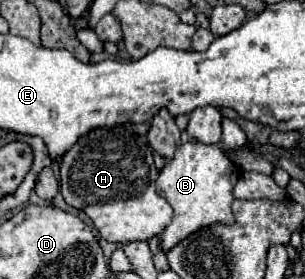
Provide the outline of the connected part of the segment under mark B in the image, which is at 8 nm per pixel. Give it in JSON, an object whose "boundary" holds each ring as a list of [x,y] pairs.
{"boundary":[[[187,142],[181,144],[173,156],[159,172],[157,178],[157,194],[161,194],[171,208],[175,210],[173,222],[161,234],[161,248],[169,252],[175,244],[179,244],[189,234],[197,232],[199,228],[211,224],[233,224],[235,218],[231,214],[233,204],[233,186],[237,182],[237,168],[227,158],[219,144],[201,144],[201,142]]]}

